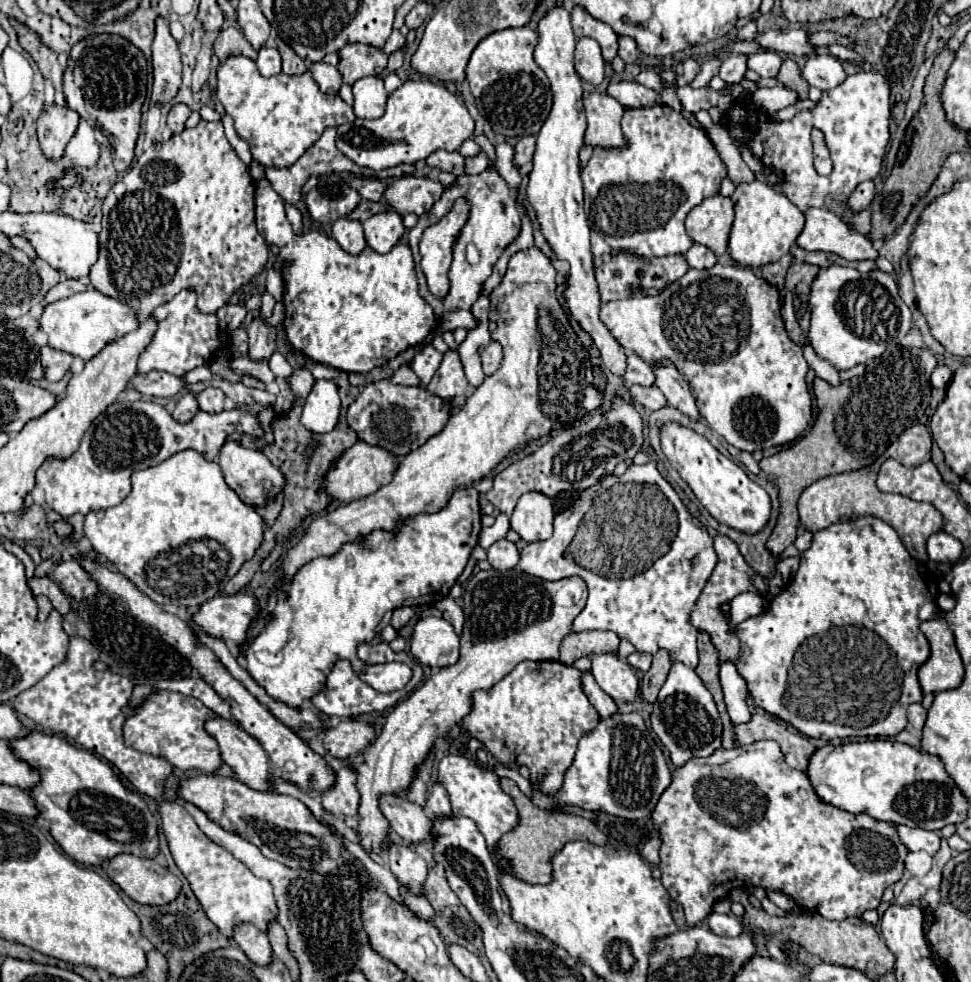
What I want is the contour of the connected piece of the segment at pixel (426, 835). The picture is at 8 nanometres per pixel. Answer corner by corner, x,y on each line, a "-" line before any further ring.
382,796
380,810
388,818
390,828
410,844
432,842
432,820
418,804
398,796

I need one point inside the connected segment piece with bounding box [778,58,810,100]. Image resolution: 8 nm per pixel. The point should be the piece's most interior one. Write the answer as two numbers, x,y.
789,75

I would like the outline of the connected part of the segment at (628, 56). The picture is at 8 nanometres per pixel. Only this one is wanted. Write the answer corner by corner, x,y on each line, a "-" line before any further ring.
620,36
618,38
620,42
620,50
618,50
618,56
626,62
626,64
634,64
636,58
638,58
638,48
636,48
636,42
628,36

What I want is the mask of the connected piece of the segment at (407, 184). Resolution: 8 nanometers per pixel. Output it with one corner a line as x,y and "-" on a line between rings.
402,176
394,180
386,192
384,202
398,214
424,214
432,208
432,202
440,200
444,186
432,178

